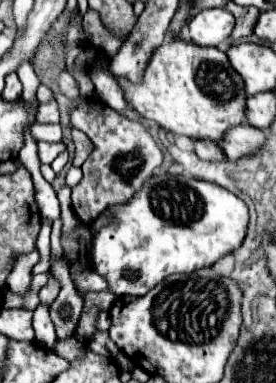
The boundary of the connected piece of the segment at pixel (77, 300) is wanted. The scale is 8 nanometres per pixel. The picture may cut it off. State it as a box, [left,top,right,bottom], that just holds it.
[50,260,84,340]

